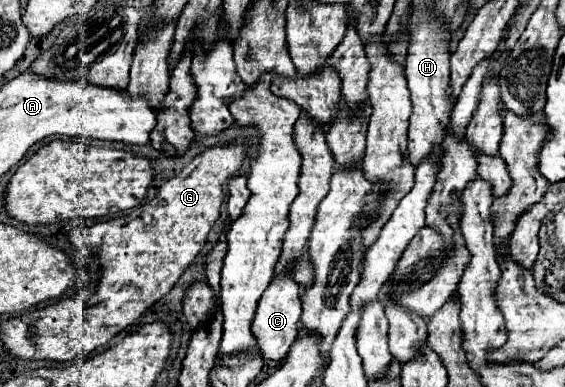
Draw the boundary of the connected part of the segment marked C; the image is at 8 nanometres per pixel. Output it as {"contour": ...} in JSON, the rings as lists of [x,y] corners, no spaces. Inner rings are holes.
{"contour":[[[280,274],[274,276],[266,292],[262,294],[258,302],[258,310],[252,322],[252,332],[258,336],[258,346],[262,350],[262,356],[266,360],[280,362],[282,356],[286,356],[290,344],[294,342],[294,336],[298,336],[298,324],[300,324],[300,312],[302,312],[302,302],[298,294],[298,284],[294,284],[290,274]]]}

